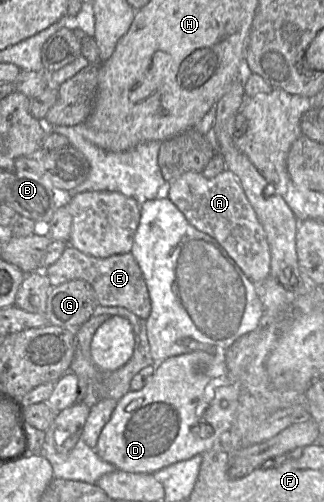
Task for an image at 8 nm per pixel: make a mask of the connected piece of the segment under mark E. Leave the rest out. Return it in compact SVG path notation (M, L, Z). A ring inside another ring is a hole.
M68 245L61 257L43 271L48 277L51 287L57 287L74 279L82 279L93 287L99 305L123 307L143 319L147 319L150 315L151 301L147 285L131 252L97 258Z

